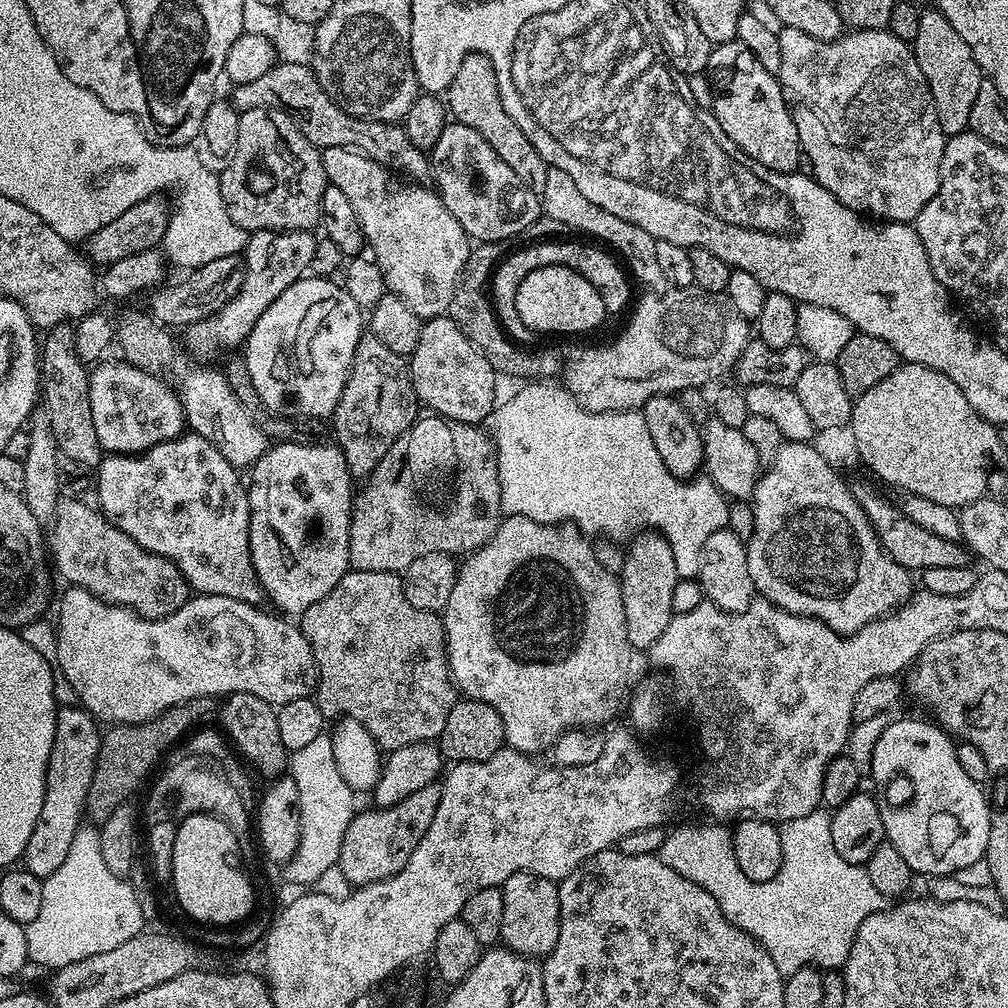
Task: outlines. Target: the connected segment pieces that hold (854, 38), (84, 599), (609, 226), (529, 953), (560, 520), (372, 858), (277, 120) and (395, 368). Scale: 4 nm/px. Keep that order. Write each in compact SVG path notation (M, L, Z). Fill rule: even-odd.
M781 27L778 35L782 46L782 70L778 74L781 88L794 90L794 84L810 84L810 76L812 76L812 100L804 110L812 116L812 152L806 157L812 164L812 176L823 188L830 190L830 194L834 194L838 202L842 202L857 214L873 212L876 215L873 217L883 218L888 222L915 221L916 216L926 206L926 202L934 198L940 185L940 163L946 137L942 126L938 126L938 110L934 110L934 98L930 94L930 86L922 70L918 70L918 62L912 57L911 47L887 30L875 32L852 30L830 41L822 41L811 37L810 34L802 34L802 30L785 27Z
M69 587L67 591L60 600L60 641L56 644L55 663L58 668L60 663L69 686L80 695L79 703L101 721L140 724L187 700L223 697L233 692L249 692L279 706L299 696L312 696L318 683L316 659L303 632L295 623L271 611L263 612L263 607L255 604L196 594L163 620L148 620L128 608L108 604L84 588Z
M549 168L546 174L546 186L542 193L542 212L543 215L562 222L565 229L572 231L573 228L576 232L585 232L588 235L585 237L607 246L623 261L627 271L635 279L637 276L648 287L645 289L660 294L669 287L666 278L662 278L662 269L654 250L655 238L646 234L646 230L642 230L642 226L634 226L630 222L616 217L615 214L609 214L608 211L602 210L602 206L594 206L594 202L590 202L579 192L574 178L570 178L570 174L566 174L566 170Z
M516 872L502 885L503 947L519 956L543 958L554 950L560 929L560 890L555 880L536 876L533 872Z
M552 382L529 383L524 386L521 392L514 393L505 404L503 401L495 409L496 432L494 431L494 443L496 445L496 461L500 471L500 506L505 513L513 516L528 516L539 524L563 524L567 522L575 524L589 538L596 538L599 532L608 532L610 539L621 541L628 538L628 528L632 528L632 524L636 524L636 520L640 520L640 524L643 524L646 529L649 526L655 526L661 533L672 532L672 540L676 540L676 548L672 552L680 552L680 556L688 556L688 548L692 548L692 540L700 540L700 536L704 536L704 532L714 534L712 528L718 531L719 528L725 527L729 523L727 521L728 508L724 505L726 503L725 497L720 489L708 479L707 475L700 474L685 482L683 479L668 473L654 442L650 438L650 430L646 426L643 415L639 411L588 412L581 408L580 403L568 393L567 388L563 386L555 388L554 385L555 383ZM688 528L700 528L700 536L684 536L684 532L688 532Z
M439 783L427 784L422 786L422 790L414 790L414 794L410 794L393 808L376 808L372 812L357 811L353 815L342 838L338 861L342 874L352 886L388 880L408 865L410 854L414 854L426 830L430 830L430 822L434 822L434 814L440 805L440 789Z
M245 108L239 113L237 144L227 157L224 172L219 173L222 202L237 229L254 232L306 232L321 223L324 189L329 187L324 174L321 149L305 138L302 130L285 112L276 108Z
M361 335L352 365L330 424L336 427L335 443L348 463L348 475L367 478L394 446L394 442L418 419L418 397L412 387L412 373L405 357L394 354L378 338Z

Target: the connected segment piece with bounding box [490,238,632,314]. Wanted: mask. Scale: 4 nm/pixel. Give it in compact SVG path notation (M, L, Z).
M564 238L559 242L532 242L527 245L529 248L520 248L513 256L505 255L491 277L490 288L515 288L519 292L520 283L534 270L558 264L561 268L577 269L584 275L586 282L590 282L590 286L598 290L605 313L620 312L624 307L627 309L628 299L631 298L632 292L628 289L629 273L622 267L621 261L611 251L595 243L579 244L576 240L568 239Z

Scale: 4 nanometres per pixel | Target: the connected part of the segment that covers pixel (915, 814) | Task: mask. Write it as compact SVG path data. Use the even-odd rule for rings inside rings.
M893 719L891 723L889 723L888 729L877 739L876 745L873 748L870 776L871 779L876 779L878 783L884 784L881 786L880 792L878 791L878 796L880 799L880 813L882 814L882 822L884 823L884 835L887 843L896 847L898 854L902 854L902 858L906 858L906 866L910 866L913 873L920 875L921 872L924 878L932 876L951 876L964 866L968 866L972 862L978 862L979 859L985 858L988 851L988 839L990 838L990 800L986 795L985 789L981 787L981 785L975 784L975 782L963 772L962 766L958 766L956 744L953 743L949 733L945 732L943 728L932 722L927 724L924 720ZM900 776L905 776L905 778L908 779L909 786L912 787L912 801L910 801L905 808L900 808Z

